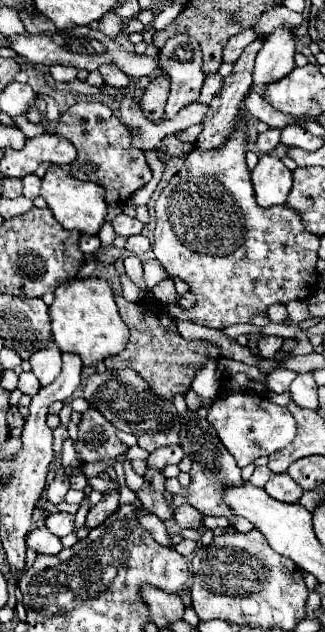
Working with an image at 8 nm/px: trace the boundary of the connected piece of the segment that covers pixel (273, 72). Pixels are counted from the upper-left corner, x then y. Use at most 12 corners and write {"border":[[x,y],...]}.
{"border":[[276,28],[258,52],[254,86],[288,76],[294,34]]}

